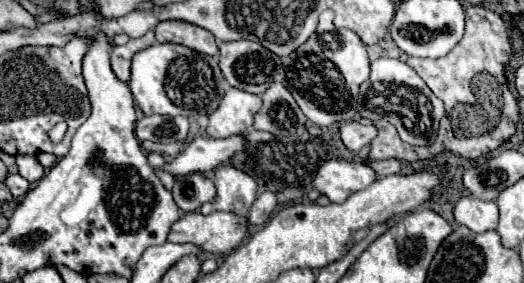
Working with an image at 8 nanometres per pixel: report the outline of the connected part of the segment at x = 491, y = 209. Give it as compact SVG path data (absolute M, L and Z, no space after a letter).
M460 198L454 208L454 218L458 224L470 228L472 232L496 230L498 208L496 202L484 202L478 198Z

